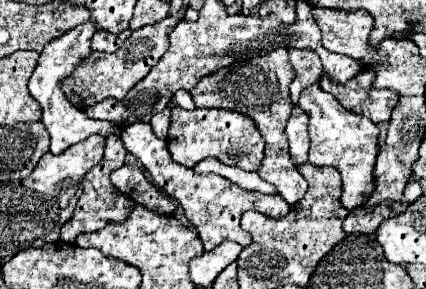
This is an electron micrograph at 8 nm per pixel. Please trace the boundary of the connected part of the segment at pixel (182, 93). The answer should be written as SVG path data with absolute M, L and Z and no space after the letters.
M178 90L178 92L174 94L174 102L172 102L172 104L182 106L184 110L194 110L194 108L196 108L196 104L194 104L194 100L192 100L190 96L192 96L192 94L190 94L190 92L186 92L186 90Z

